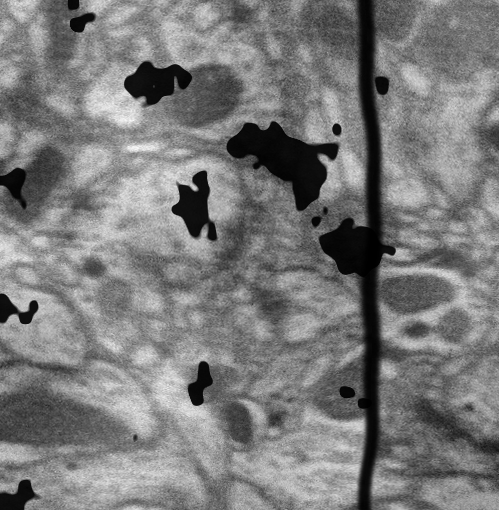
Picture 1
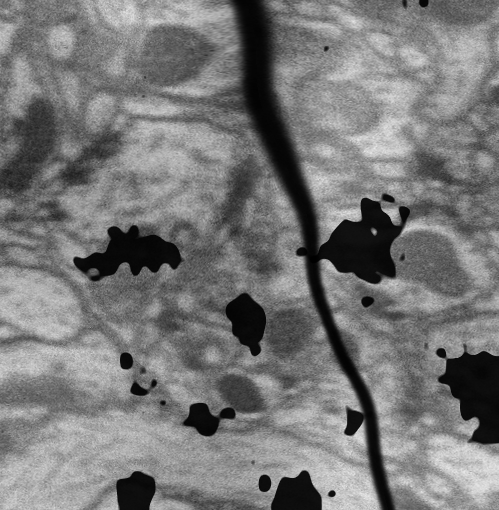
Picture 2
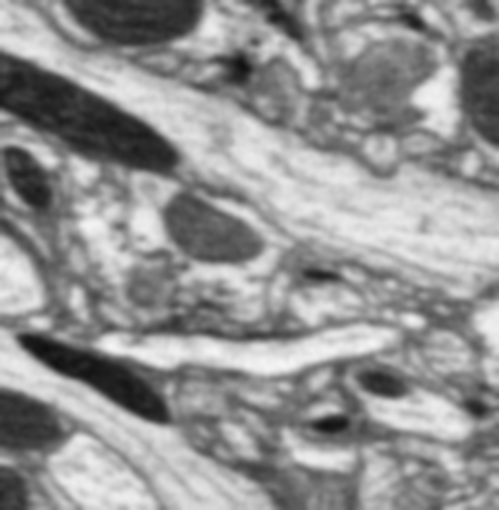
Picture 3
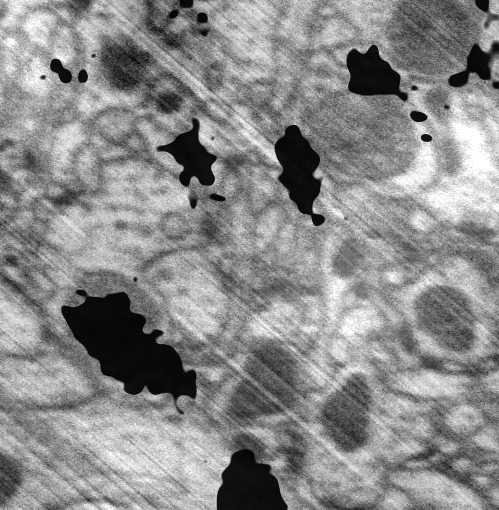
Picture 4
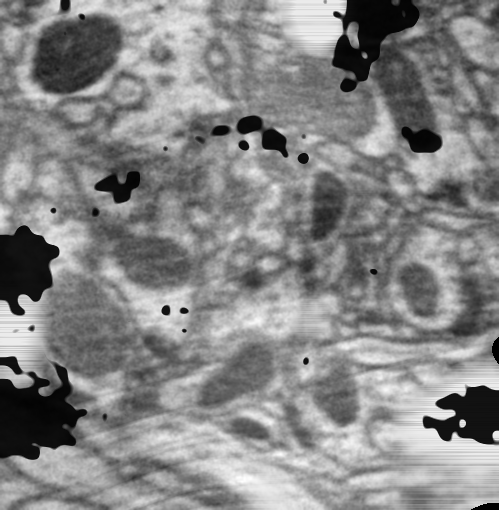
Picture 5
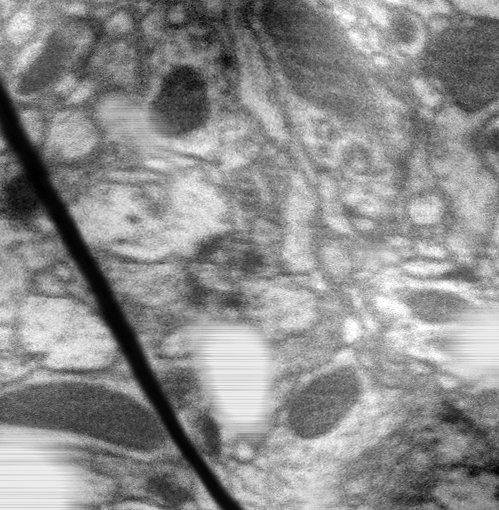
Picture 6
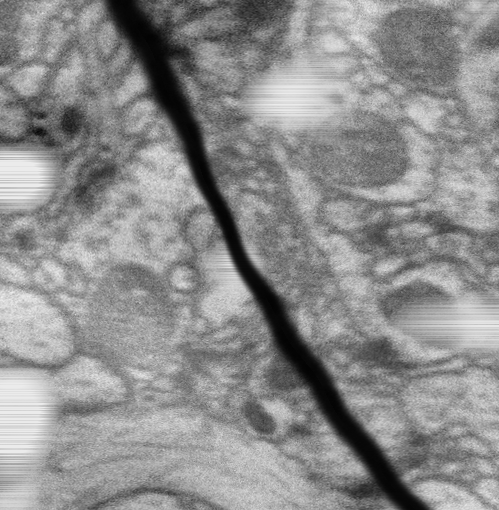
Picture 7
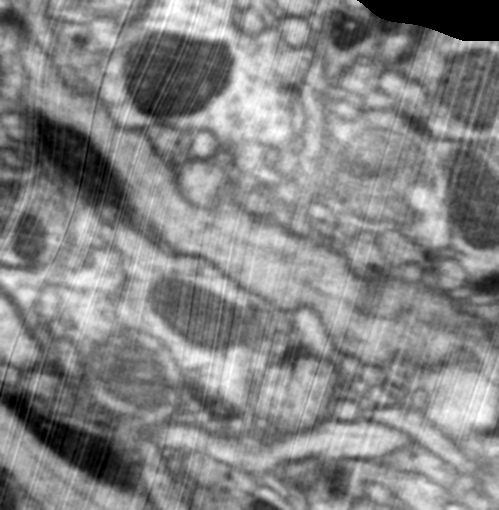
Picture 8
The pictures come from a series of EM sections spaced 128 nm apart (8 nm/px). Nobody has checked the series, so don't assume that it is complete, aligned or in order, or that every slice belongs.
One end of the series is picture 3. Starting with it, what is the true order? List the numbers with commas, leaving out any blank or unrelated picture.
3, 8, 5, 4, 7, 2, 1, 6

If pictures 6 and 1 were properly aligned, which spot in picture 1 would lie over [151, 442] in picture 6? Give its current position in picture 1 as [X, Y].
[152, 447]

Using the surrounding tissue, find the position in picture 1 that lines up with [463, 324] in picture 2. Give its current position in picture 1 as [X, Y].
[461, 367]

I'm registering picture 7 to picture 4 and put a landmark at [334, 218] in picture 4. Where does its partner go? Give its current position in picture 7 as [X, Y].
[320, 231]

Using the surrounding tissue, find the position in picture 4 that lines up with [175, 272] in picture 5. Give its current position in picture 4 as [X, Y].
[206, 281]

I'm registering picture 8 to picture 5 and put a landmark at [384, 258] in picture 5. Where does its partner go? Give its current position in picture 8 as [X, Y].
[423, 344]

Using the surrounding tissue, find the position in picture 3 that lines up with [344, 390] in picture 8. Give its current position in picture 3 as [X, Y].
[383, 294]

